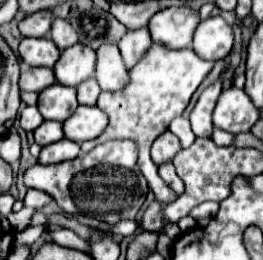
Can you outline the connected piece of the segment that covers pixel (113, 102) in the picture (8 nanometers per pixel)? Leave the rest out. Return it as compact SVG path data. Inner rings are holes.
M152 44L150 50L146 52L146 56L130 70L130 84L124 90L100 94L96 106L110 116L110 124L102 136L82 144L82 154L90 152L94 146L98 146L106 140L132 140L132 142L136 142L138 168L144 174L144 178L148 180L150 190L156 194L156 200L160 200L160 203L164 204L173 202L177 196L158 176L158 166L154 166L154 162L150 160L150 146L168 128L170 120L184 112L192 94L196 92L196 88L202 84L202 80L208 76L208 72L212 68L214 68L214 62L202 60L192 48L170 50L166 46Z

